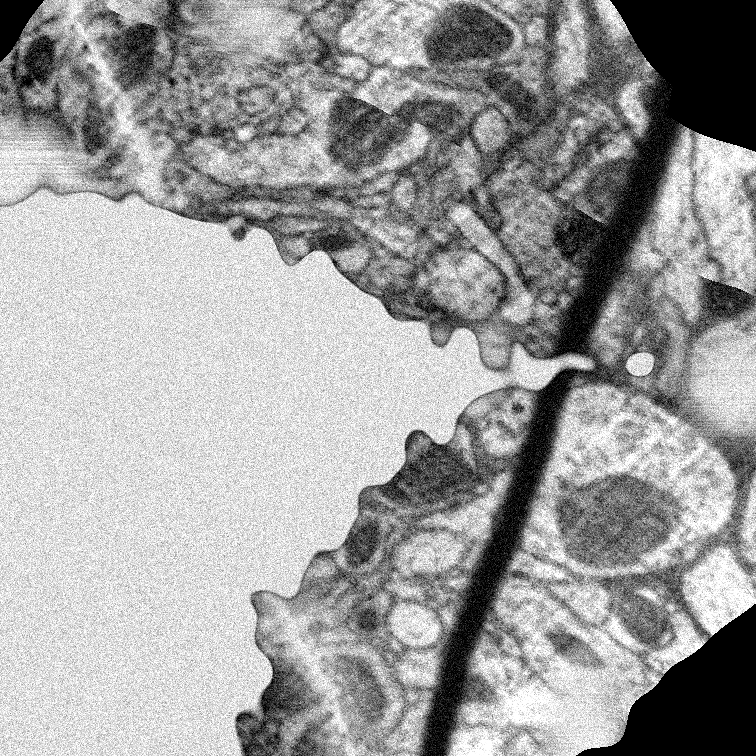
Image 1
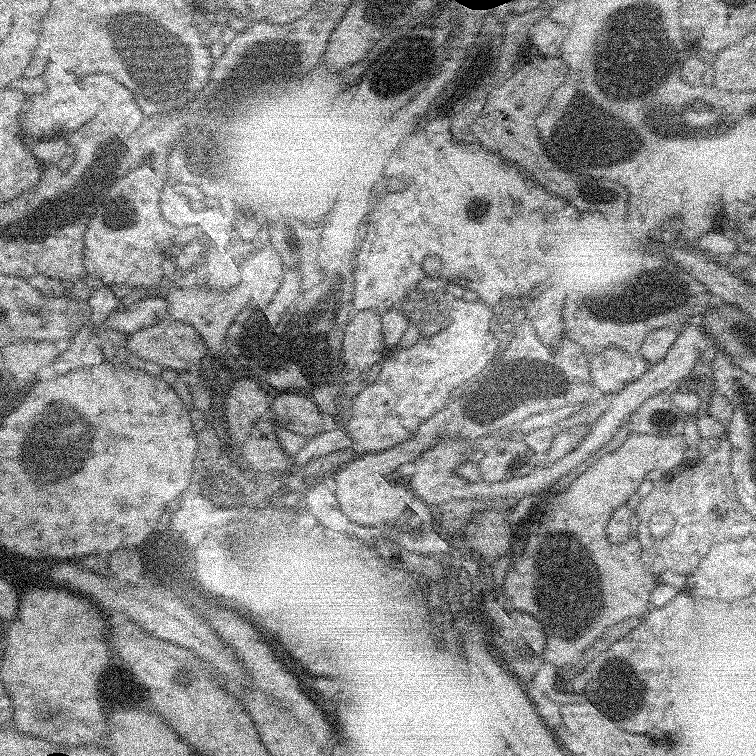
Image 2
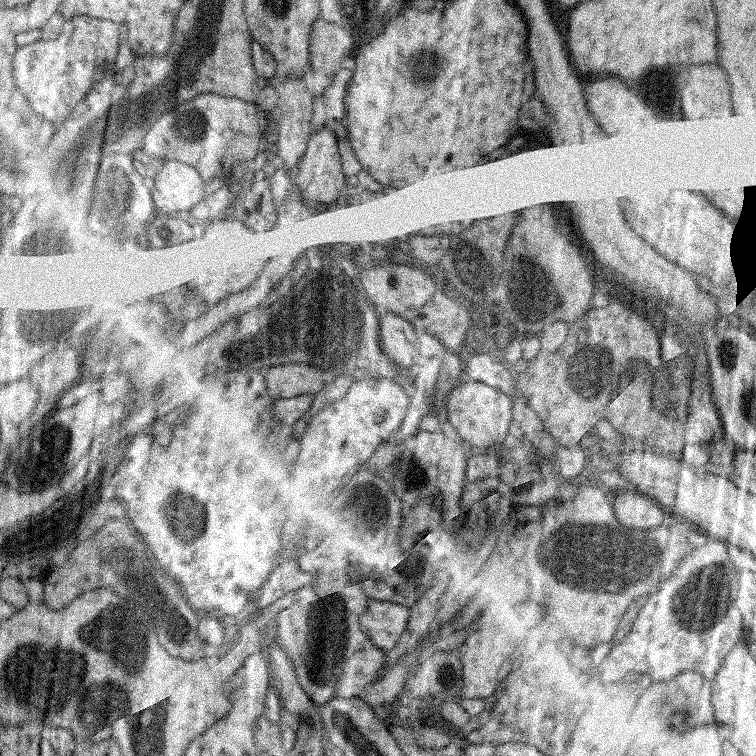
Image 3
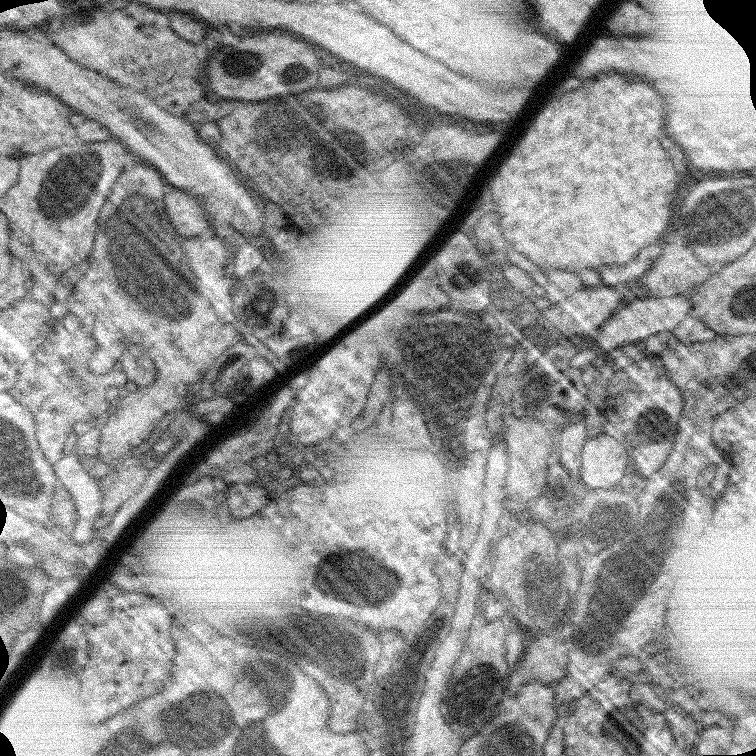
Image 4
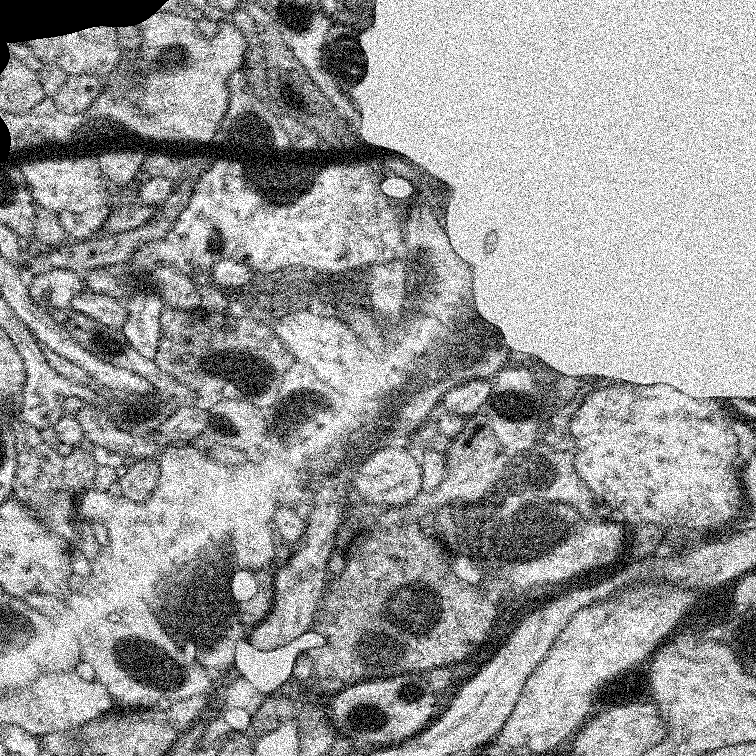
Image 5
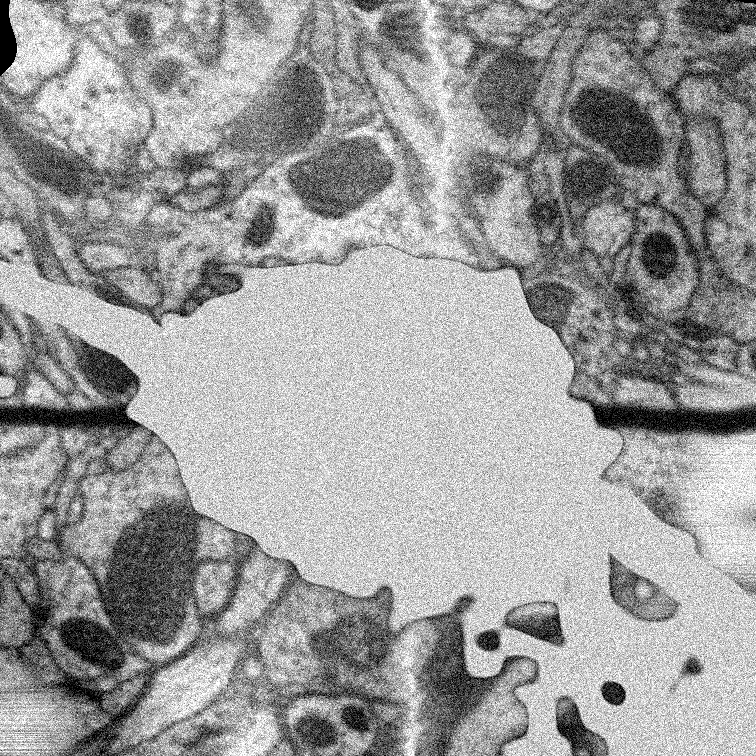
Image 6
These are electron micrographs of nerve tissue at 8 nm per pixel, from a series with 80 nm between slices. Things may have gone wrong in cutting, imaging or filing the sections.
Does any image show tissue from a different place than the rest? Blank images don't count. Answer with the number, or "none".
none

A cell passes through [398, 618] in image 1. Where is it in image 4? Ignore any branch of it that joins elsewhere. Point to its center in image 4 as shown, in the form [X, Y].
[603, 460]

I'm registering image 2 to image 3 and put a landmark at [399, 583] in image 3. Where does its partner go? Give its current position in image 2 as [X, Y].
[574, 374]

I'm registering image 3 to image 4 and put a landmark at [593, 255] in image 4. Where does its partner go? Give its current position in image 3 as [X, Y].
[368, 123]

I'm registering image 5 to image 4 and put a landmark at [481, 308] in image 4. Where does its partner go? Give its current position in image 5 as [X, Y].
[514, 369]

